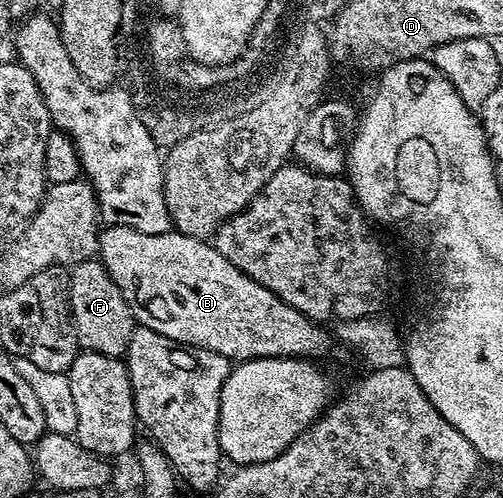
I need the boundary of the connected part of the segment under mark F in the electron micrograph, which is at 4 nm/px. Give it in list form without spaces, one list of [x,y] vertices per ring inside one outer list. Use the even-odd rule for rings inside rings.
[[[79,262],[71,267],[68,275],[68,308],[76,333],[76,345],[81,351],[111,358],[127,355],[130,336],[138,323],[132,316],[130,304],[126,304],[118,284],[114,284],[103,262]]]

